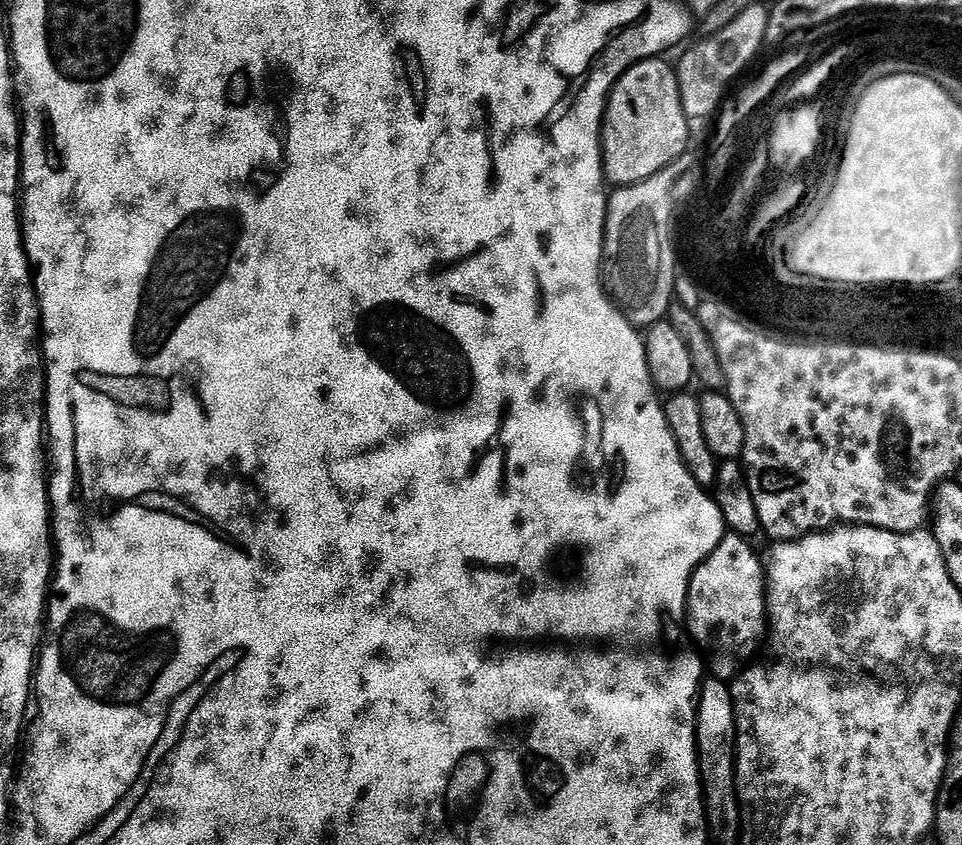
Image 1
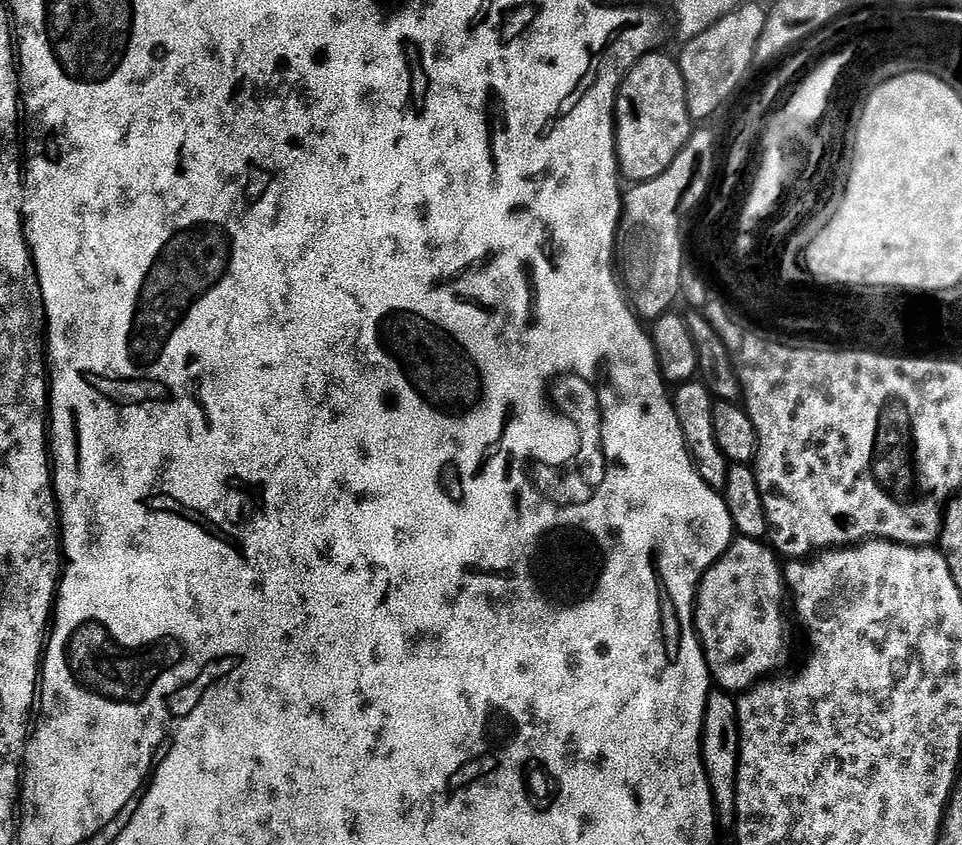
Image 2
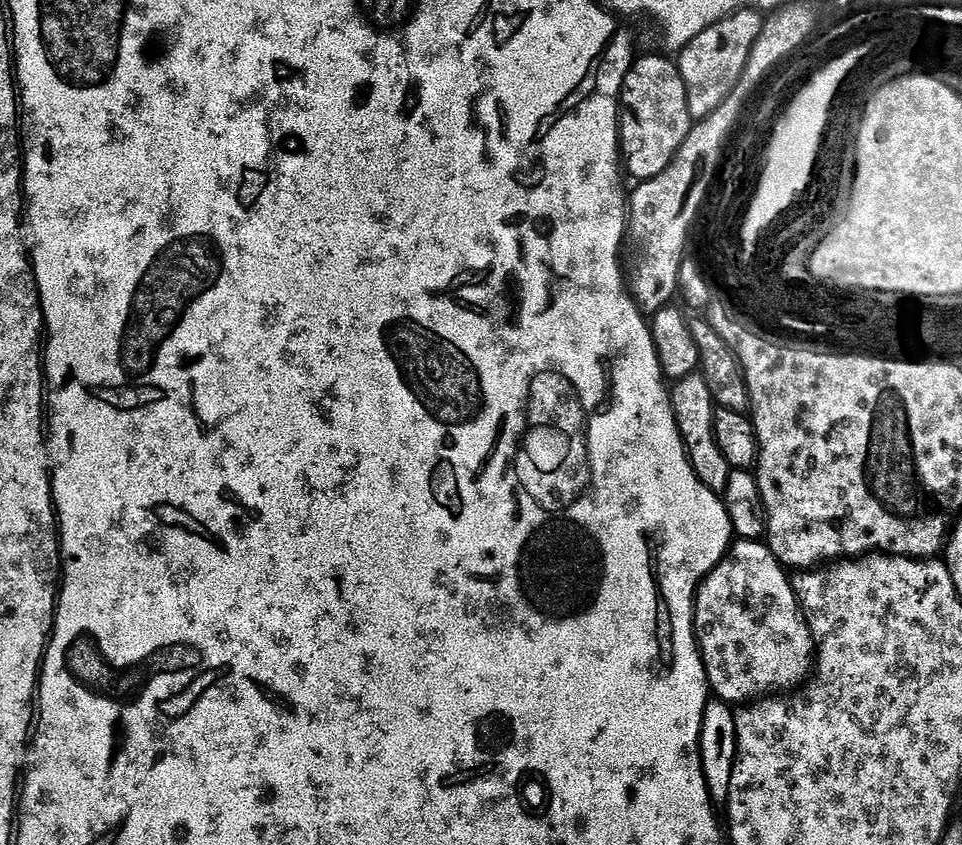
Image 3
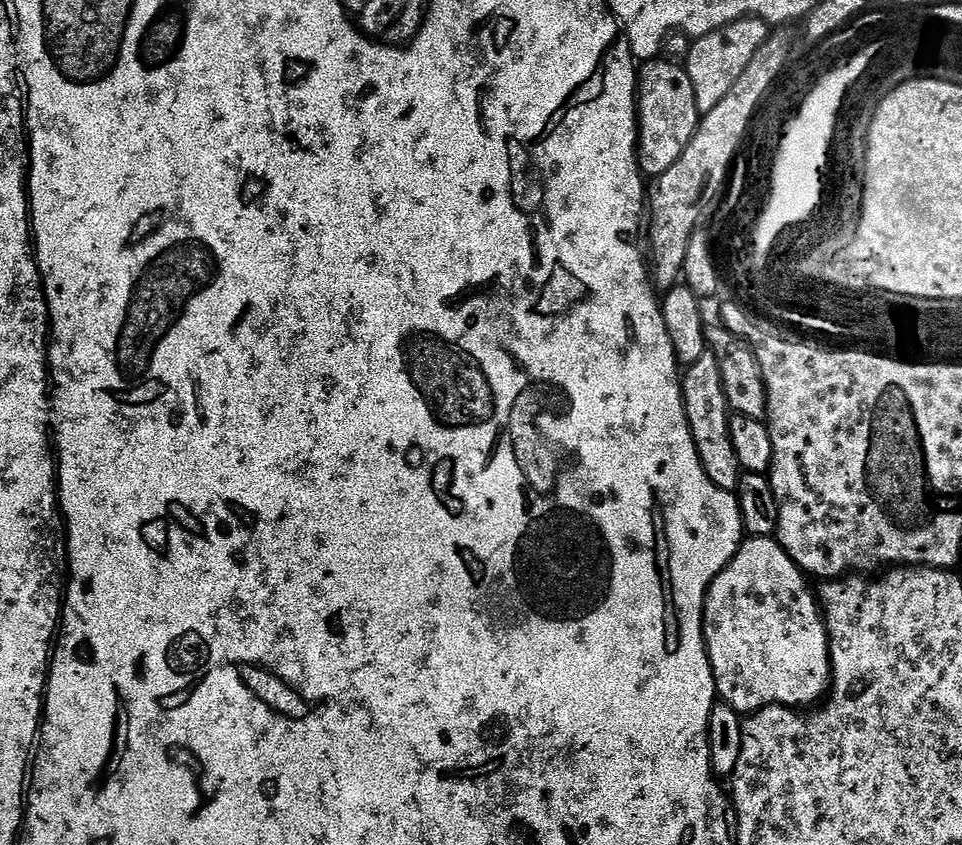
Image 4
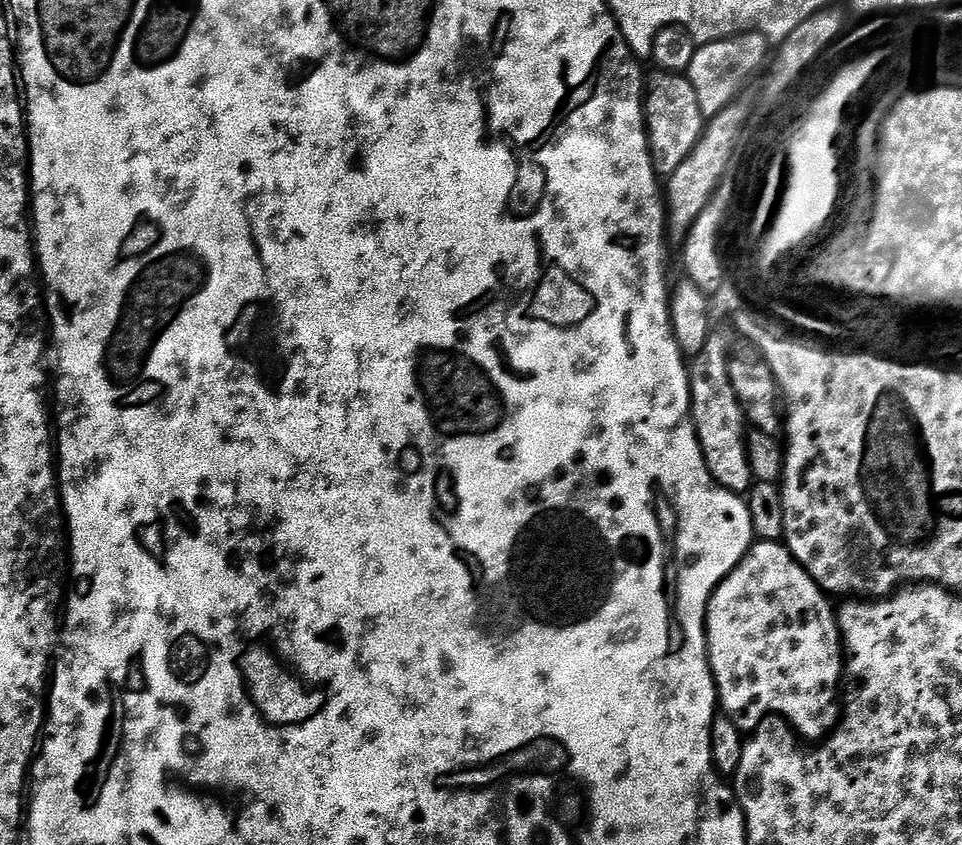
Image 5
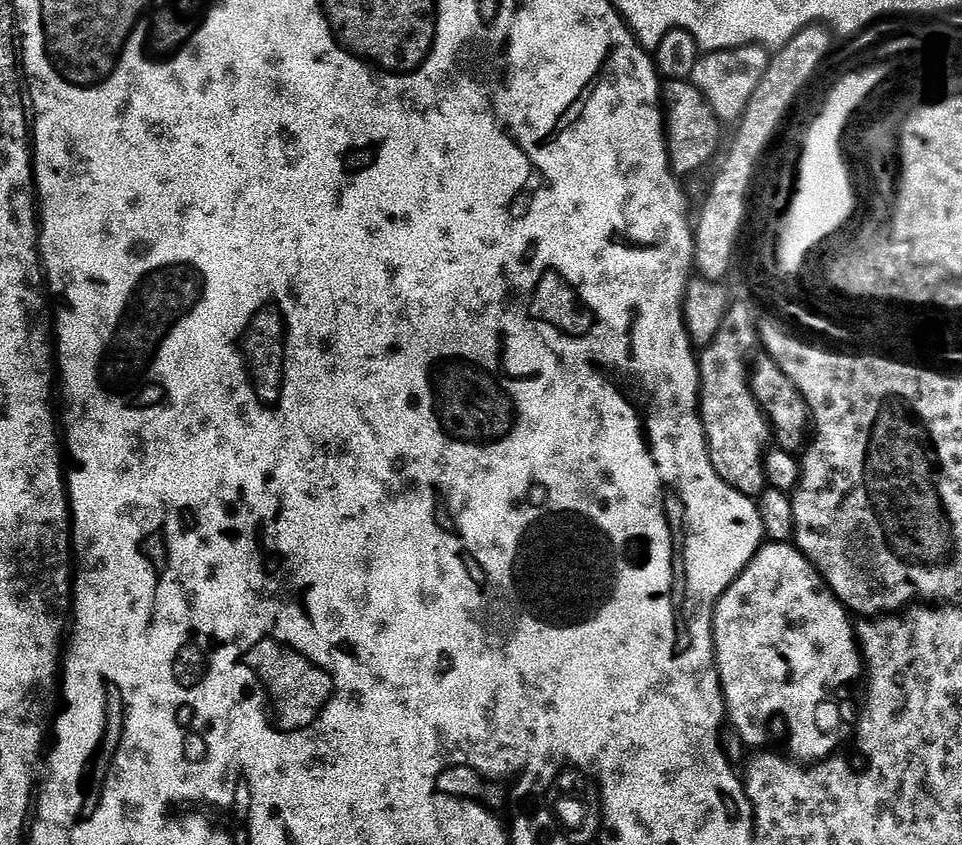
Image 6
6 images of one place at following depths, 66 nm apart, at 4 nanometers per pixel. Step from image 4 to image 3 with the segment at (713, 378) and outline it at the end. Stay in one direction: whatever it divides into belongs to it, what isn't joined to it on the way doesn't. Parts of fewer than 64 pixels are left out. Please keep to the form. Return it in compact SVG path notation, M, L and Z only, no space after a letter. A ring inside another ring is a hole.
M703 371L692 372L686 378L675 381L671 393L678 428L698 478L710 491L722 494L728 489L730 476L734 469L726 454L723 453L722 445L719 444L716 432L716 410L718 405L707 377Z

